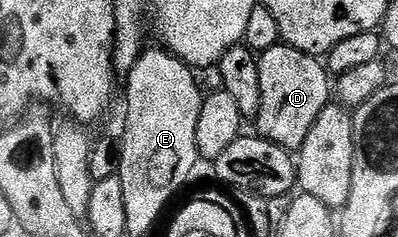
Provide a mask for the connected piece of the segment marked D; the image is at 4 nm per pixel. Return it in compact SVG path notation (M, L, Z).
M281 42L259 53L256 65L262 81L262 106L254 118L255 131L278 146L298 150L306 142L310 126L330 102L330 73L325 61Z

